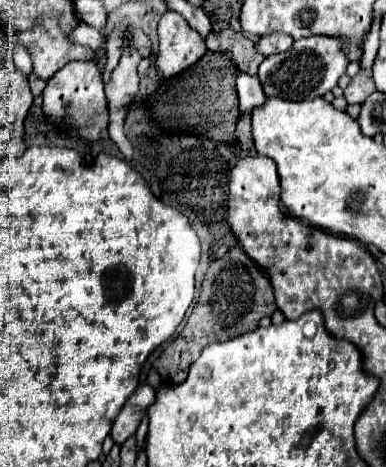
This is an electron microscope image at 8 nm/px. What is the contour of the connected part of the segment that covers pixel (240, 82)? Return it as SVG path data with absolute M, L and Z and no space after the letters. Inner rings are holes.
M238 74L236 80L238 86L238 96L240 96L240 110L250 112L254 106L260 106L266 100L266 94L262 90L262 82L258 76L250 74Z

